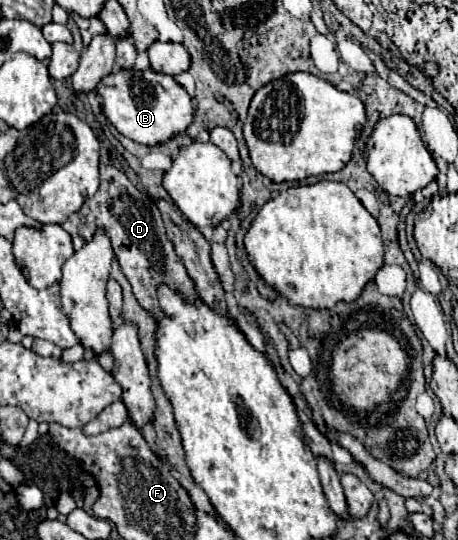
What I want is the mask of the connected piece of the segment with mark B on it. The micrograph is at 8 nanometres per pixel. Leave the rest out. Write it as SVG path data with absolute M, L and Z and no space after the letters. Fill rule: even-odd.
M121 69L119 73L107 75L95 89L103 99L105 117L117 127L117 131L141 145L161 145L187 131L193 123L193 99L191 95L171 77L153 69L133 71Z

